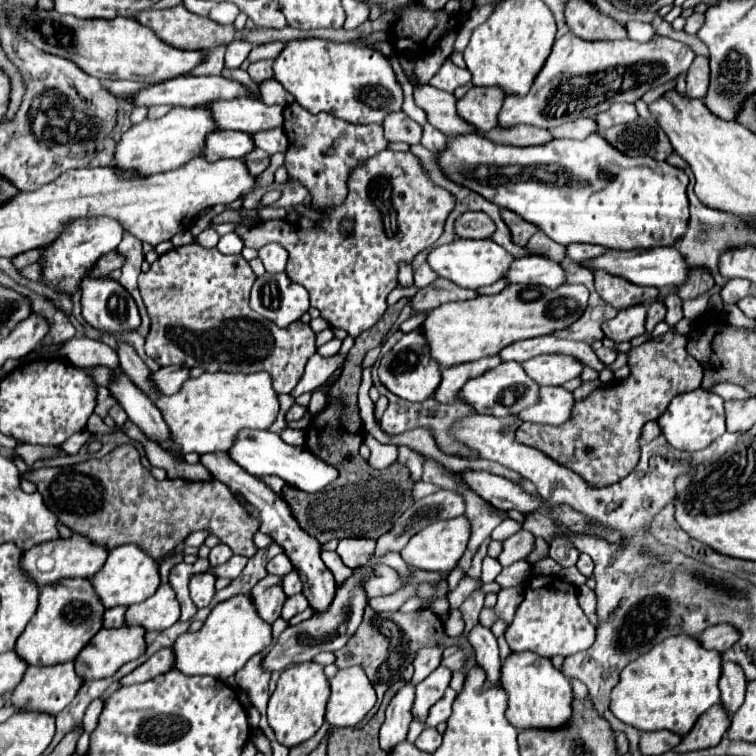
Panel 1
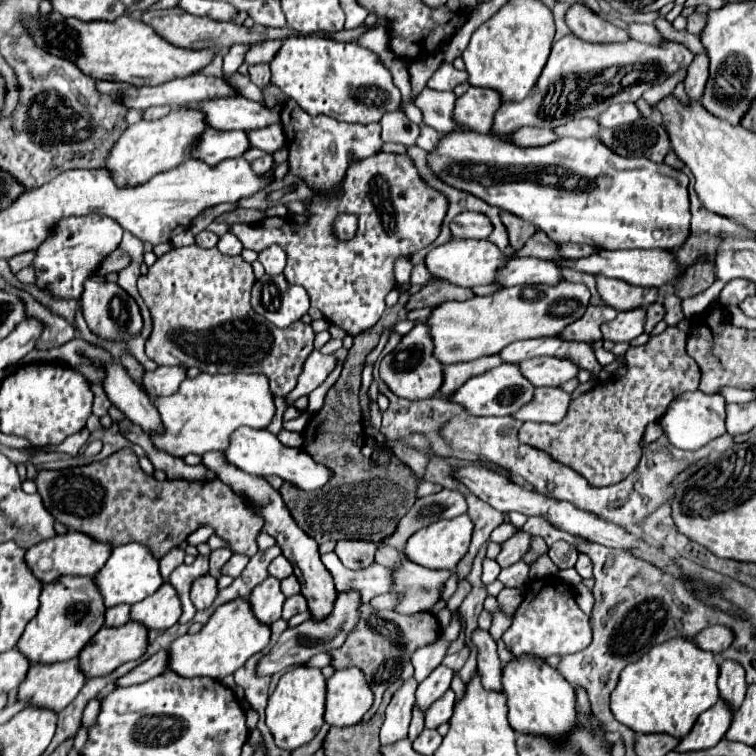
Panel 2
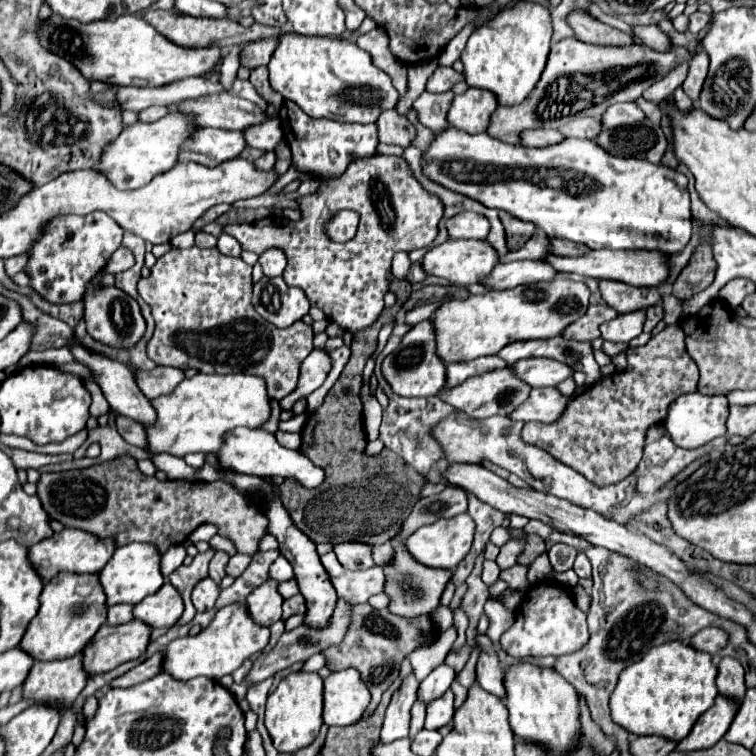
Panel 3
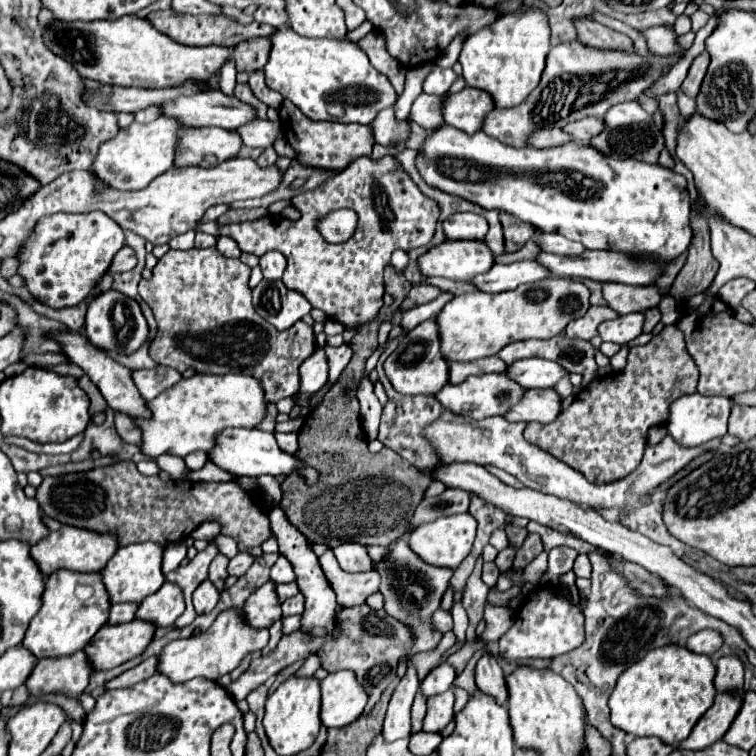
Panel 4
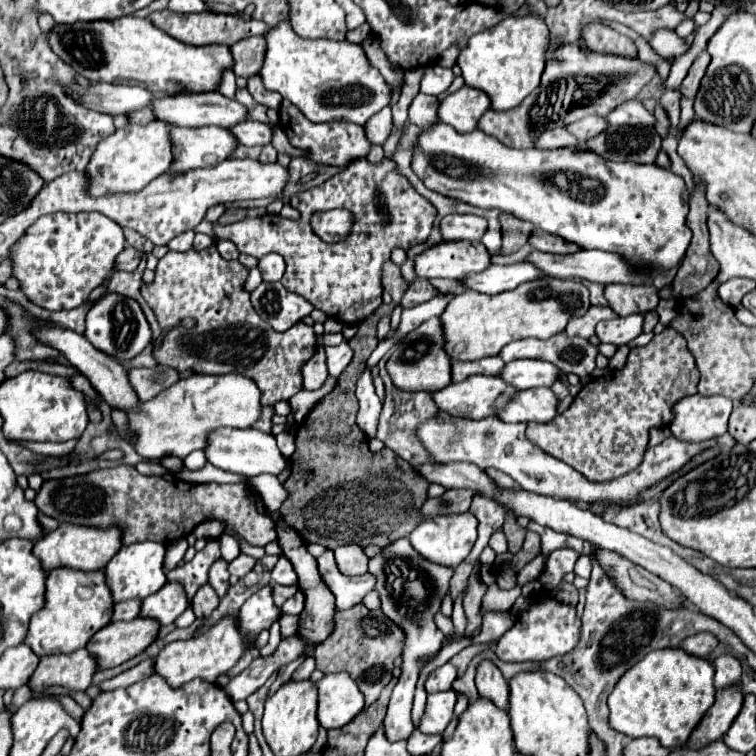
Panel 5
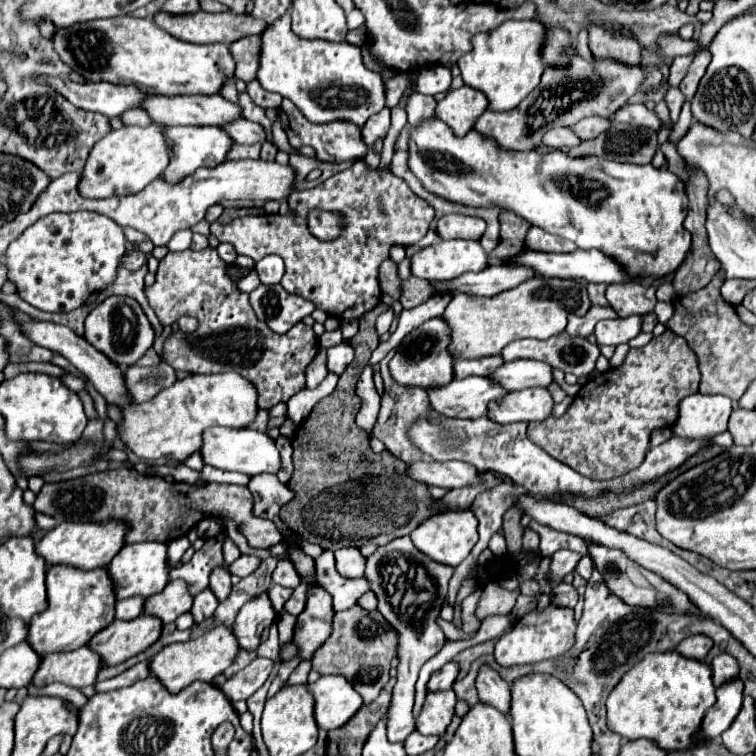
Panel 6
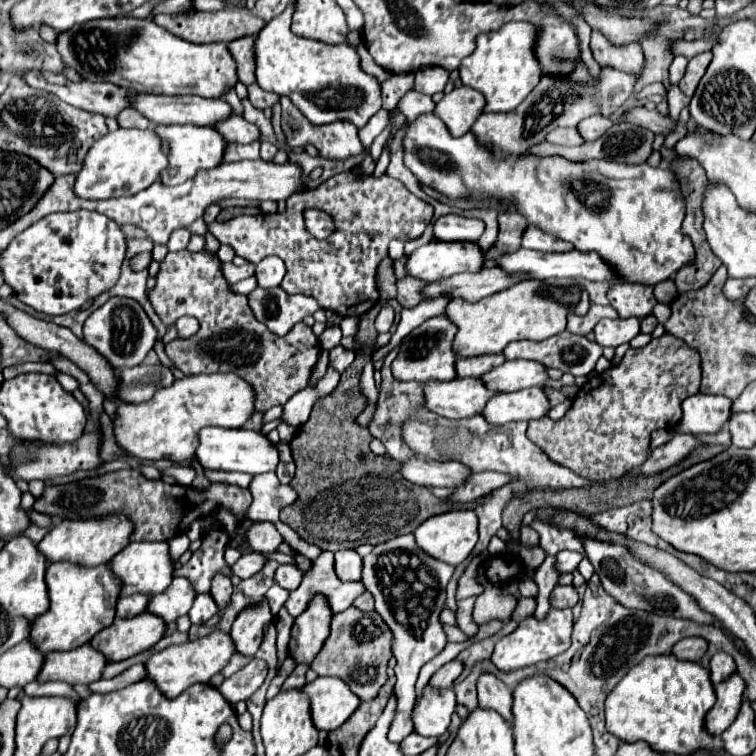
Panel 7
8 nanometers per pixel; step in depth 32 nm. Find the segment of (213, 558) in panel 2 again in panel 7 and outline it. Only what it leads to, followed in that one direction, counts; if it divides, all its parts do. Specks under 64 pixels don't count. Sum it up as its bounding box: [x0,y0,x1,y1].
[210,578,234,610]

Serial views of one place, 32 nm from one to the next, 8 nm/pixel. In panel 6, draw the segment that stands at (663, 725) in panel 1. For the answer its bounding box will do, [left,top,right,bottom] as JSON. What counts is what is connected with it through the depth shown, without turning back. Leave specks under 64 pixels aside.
[606,652,716,752]

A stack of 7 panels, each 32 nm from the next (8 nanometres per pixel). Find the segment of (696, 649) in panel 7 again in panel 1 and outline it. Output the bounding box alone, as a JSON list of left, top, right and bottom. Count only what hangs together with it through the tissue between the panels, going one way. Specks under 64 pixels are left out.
[698,624,738,652]

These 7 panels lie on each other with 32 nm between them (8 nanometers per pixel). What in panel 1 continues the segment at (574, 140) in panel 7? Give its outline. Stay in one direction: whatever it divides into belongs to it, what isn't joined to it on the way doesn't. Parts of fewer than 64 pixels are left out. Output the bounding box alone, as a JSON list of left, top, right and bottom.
[482,126,554,146]

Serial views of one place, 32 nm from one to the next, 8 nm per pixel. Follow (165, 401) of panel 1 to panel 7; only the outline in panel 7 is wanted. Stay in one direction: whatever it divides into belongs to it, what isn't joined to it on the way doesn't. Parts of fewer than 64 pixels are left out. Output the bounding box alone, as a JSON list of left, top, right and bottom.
[114,374,254,464]

